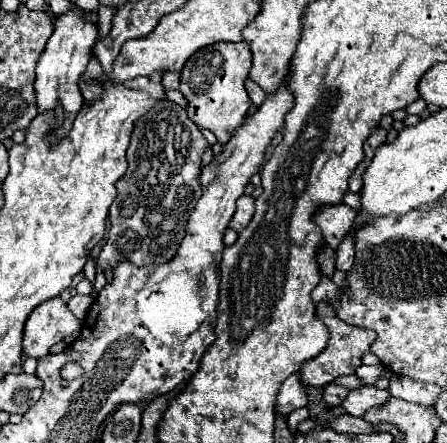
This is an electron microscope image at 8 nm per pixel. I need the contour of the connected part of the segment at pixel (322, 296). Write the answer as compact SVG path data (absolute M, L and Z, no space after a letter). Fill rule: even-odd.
M321 275L321 281L319 281L319 285L313 289L311 297L313 297L313 303L335 301L335 299L339 297L339 289L337 289L337 285L335 285L327 275Z

